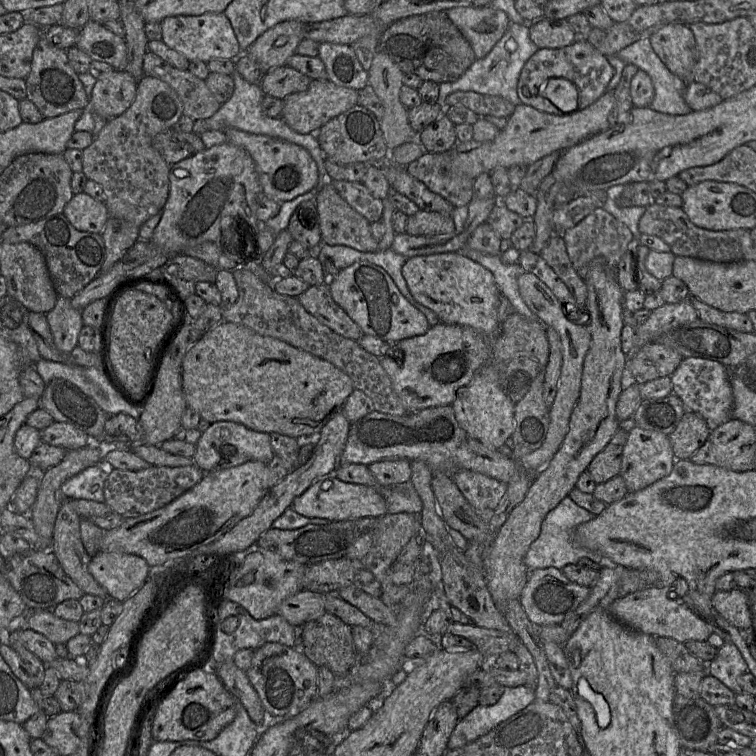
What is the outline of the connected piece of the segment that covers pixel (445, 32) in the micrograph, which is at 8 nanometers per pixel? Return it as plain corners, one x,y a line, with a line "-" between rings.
444,11
409,16
391,24
380,35
378,51
386,54
404,74
412,73
437,84
455,82
476,60
472,46

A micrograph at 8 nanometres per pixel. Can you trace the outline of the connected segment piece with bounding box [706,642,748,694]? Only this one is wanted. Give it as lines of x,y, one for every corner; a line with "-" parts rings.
731,642
718,650
717,656
706,666
706,673
714,676
736,694
741,692
738,678
748,671
747,664
739,649

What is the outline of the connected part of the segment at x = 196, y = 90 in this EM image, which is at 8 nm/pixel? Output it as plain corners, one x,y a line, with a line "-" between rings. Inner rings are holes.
151,51
143,58
144,75
158,78
169,84
183,104
183,114
192,118
207,119
221,106
206,85
188,69
180,70

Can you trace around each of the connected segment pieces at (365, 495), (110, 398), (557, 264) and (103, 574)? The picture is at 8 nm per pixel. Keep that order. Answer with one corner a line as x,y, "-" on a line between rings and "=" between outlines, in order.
337,477
315,481
301,495
293,500
291,507
302,516
324,518
329,521
381,517
387,513
386,499
378,488
346,483
=
41,359
34,367
45,384
58,378
72,383
92,398
108,416
125,413
139,419
145,407
126,400
112,384
100,361
98,367
86,368
=
555,233
539,254
567,286
577,305
585,307
587,287
570,261
561,233
=
99,551
92,556
88,570
106,590
109,599
124,602
145,584
149,578
150,566
145,559
134,554

